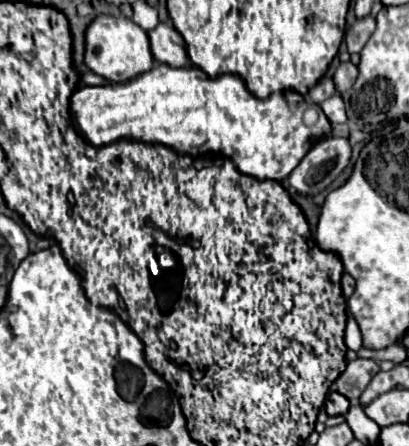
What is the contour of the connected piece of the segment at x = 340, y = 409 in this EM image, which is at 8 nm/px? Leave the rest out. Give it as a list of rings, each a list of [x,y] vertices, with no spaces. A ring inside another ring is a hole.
[[[330,391],[328,397],[326,397],[326,401],[324,401],[324,411],[328,415],[346,415],[348,407],[350,407],[348,399],[344,395],[336,393],[336,391]]]

